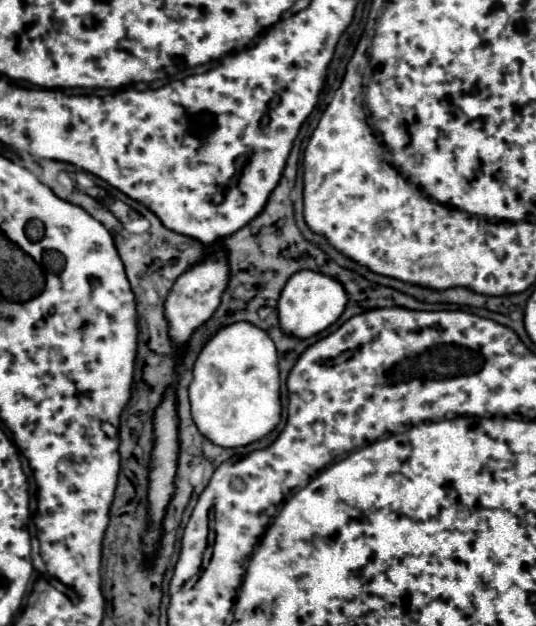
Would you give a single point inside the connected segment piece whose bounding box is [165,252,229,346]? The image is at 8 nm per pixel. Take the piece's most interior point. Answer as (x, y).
(195, 296)

